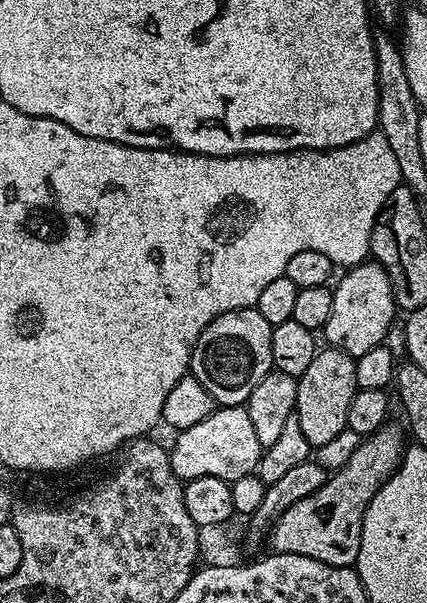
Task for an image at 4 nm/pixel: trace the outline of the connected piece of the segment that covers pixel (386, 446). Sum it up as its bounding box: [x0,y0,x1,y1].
[271,423,406,566]

